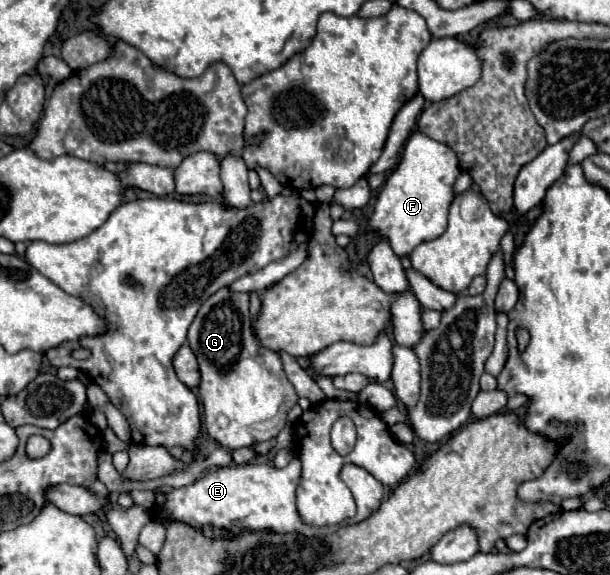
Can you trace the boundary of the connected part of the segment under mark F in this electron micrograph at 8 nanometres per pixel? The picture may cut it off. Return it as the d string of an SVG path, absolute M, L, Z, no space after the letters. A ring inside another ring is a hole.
M416 131L406 143L398 167L382 185L374 213L368 221L368 233L364 233L364 237L360 237L356 243L358 253L364 257L368 249L362 247L372 245L378 237L386 237L394 253L404 257L410 255L416 245L442 235L444 227L448 225L448 207L454 199L454 183L458 175L460 165L456 153L448 145L428 139Z

